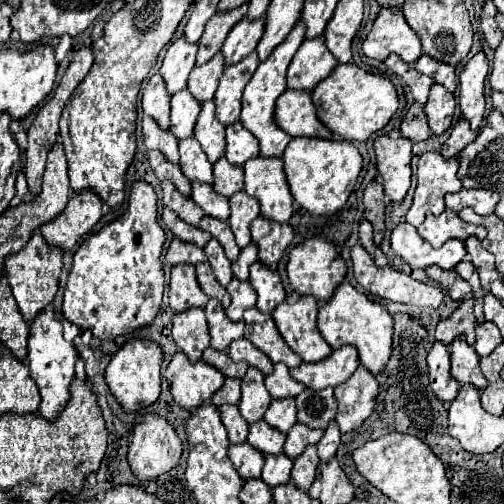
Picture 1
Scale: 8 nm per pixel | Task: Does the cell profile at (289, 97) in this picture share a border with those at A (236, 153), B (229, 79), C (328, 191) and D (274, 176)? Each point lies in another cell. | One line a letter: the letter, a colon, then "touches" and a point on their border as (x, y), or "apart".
A: apart
B: apart
C: touches (312, 137)
D: apart

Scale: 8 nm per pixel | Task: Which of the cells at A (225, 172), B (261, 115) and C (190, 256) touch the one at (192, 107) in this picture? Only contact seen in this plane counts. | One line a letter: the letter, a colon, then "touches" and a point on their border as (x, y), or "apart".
A: apart
B: apart
C: apart

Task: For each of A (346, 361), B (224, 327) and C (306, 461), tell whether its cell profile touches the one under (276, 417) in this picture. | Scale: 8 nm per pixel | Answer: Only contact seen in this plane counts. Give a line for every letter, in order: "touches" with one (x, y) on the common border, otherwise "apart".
A: apart
B: apart
C: apart

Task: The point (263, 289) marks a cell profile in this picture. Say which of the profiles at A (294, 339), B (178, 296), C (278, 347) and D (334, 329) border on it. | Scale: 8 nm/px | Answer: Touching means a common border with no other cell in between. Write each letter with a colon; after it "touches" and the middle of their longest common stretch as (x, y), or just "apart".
A: touches (277, 306)
B: apart
C: touches (262, 312)
D: apart

